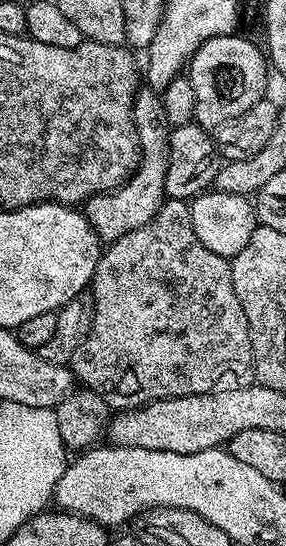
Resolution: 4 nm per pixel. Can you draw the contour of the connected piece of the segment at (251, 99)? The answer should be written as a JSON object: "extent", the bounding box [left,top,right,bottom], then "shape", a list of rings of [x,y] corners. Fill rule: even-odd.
{"extent":[186,33,270,130],"shape":[[[227,33],[202,43],[186,66],[186,75],[194,83],[194,121],[206,130],[218,128],[226,119],[234,119],[234,115],[242,115],[254,103],[265,100],[268,73],[270,77],[265,54],[256,50],[254,42],[240,36]]]}

